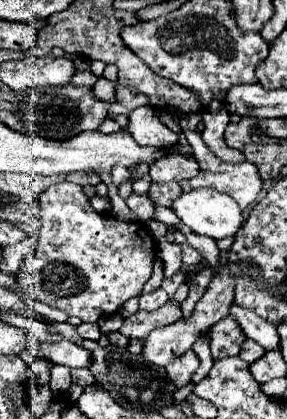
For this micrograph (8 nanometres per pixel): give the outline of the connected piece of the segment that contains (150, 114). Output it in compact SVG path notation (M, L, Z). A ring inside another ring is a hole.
M139 106L129 112L129 126L127 132L141 144L141 146L157 146L167 148L179 142L179 134L169 130L155 114L153 106Z

